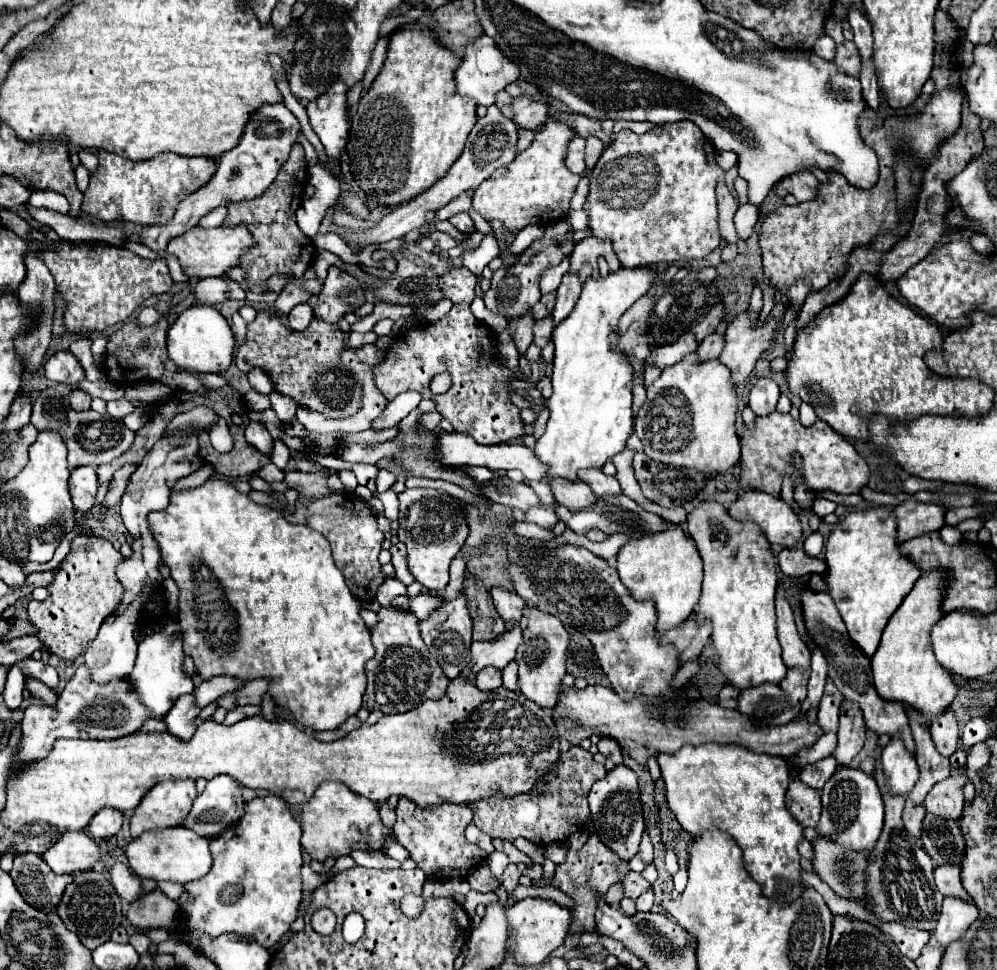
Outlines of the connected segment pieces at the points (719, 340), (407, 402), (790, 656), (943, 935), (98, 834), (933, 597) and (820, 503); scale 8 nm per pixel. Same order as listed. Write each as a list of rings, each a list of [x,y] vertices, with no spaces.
[[[713,333],[713,335],[707,335],[703,341],[701,341],[701,347],[695,351],[699,355],[699,359],[715,359],[721,355],[723,351],[723,345],[725,345],[725,337],[719,335],[719,333]]]
[[[405,391],[405,393],[397,395],[393,401],[387,403],[385,411],[377,417],[377,421],[371,425],[371,429],[381,431],[381,429],[399,425],[401,419],[405,419],[413,409],[417,409],[419,401],[421,401],[421,395],[417,395],[417,391]]]
[[[781,585],[775,595],[775,605],[777,605],[777,635],[783,647],[783,661],[787,667],[807,669],[811,665],[811,653],[797,631],[791,603],[787,601],[785,589]]]
[[[945,897],[935,929],[935,939],[939,941],[939,945],[947,947],[951,941],[963,937],[969,925],[977,919],[977,915],[979,913],[973,903],[955,897]]]
[[[101,809],[89,823],[87,833],[95,839],[107,839],[119,833],[123,825],[123,813],[117,809]]]
[[[921,575],[901,607],[889,619],[879,649],[871,659],[877,693],[887,701],[899,701],[915,707],[927,723],[941,715],[957,695],[957,683],[953,675],[937,663],[929,639],[931,627],[941,619],[941,615],[941,575]]]
[[[817,497],[817,499],[813,501],[813,507],[811,507],[811,509],[813,509],[813,513],[815,513],[817,517],[821,517],[821,519],[823,519],[825,515],[833,513],[833,511],[837,509],[837,505],[835,505],[833,501],[825,501],[823,497]]]

